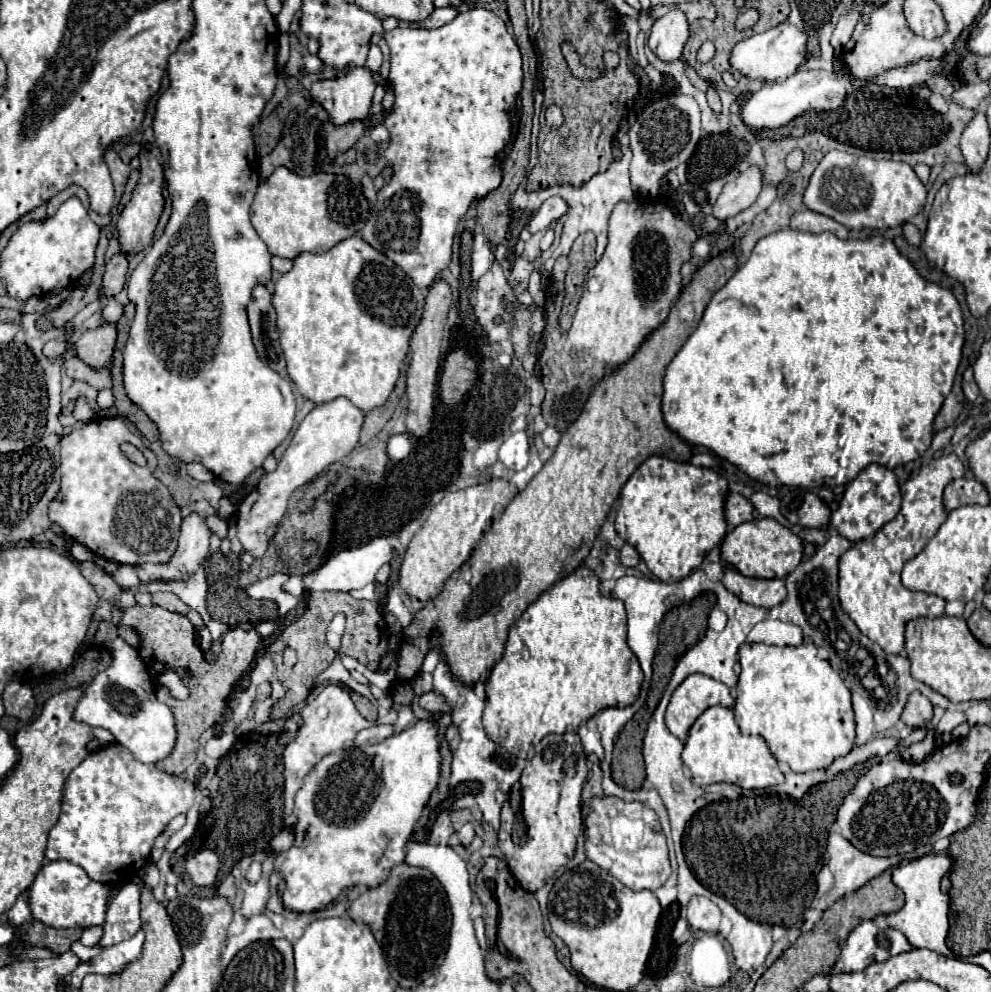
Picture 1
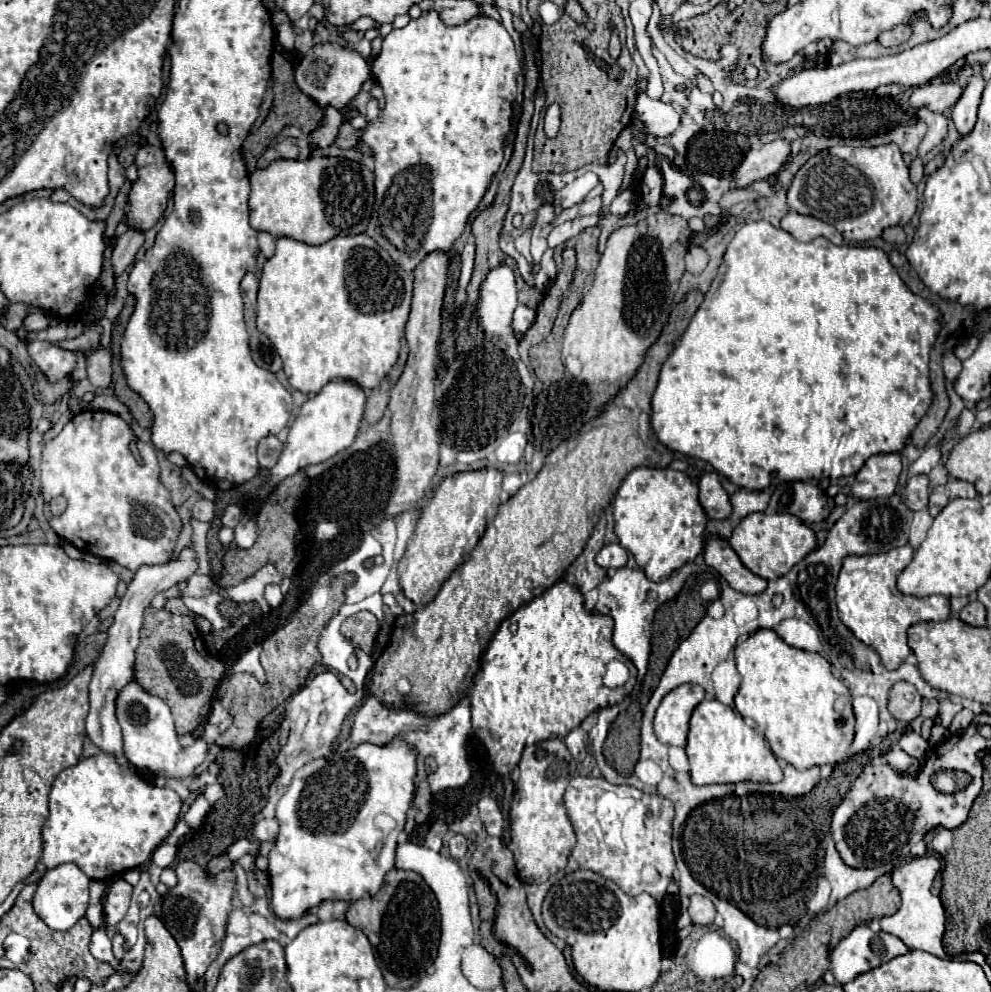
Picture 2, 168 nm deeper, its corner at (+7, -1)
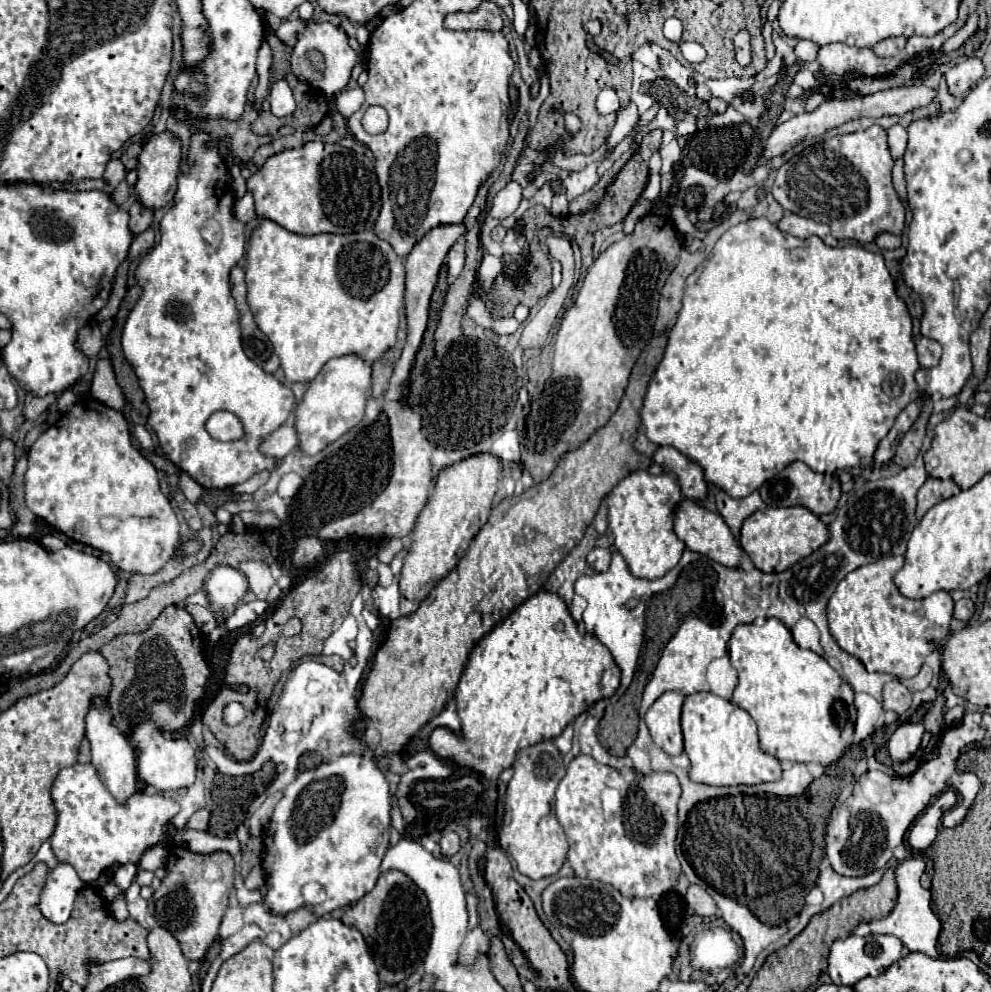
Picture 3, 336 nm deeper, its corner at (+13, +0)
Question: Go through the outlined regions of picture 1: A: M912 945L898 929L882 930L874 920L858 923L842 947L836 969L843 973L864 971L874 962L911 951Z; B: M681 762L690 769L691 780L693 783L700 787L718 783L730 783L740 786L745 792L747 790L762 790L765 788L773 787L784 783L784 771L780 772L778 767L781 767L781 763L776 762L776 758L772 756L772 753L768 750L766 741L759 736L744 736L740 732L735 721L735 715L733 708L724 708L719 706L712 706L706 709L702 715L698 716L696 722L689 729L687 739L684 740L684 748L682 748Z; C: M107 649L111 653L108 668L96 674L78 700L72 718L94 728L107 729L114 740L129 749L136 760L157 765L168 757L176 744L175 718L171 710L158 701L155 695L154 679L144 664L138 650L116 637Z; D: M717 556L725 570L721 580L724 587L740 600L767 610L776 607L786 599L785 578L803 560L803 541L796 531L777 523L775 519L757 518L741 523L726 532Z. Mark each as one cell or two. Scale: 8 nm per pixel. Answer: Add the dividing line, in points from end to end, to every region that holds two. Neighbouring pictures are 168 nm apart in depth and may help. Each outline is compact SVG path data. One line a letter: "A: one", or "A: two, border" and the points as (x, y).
A: one
B: one
C: one
D: two, border (725, 568), (737, 570), (745, 576), (781, 578), (784, 580)

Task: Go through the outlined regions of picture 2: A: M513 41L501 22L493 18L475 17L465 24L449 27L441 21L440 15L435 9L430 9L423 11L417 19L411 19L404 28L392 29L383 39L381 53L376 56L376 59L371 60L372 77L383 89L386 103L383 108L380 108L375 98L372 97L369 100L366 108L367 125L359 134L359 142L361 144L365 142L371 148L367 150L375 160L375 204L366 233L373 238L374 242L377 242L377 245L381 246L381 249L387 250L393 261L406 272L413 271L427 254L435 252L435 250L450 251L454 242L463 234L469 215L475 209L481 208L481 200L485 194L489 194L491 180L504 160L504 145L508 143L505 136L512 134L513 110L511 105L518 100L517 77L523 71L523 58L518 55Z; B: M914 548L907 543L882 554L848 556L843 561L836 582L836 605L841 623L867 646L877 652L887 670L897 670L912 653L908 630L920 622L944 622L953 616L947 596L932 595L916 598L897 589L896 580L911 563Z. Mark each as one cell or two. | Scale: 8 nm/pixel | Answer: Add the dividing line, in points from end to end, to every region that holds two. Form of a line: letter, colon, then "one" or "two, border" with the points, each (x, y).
A: one
B: one

